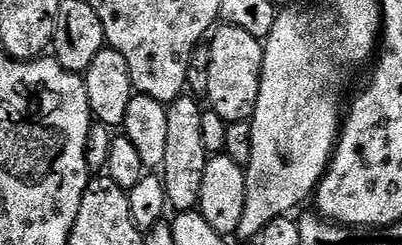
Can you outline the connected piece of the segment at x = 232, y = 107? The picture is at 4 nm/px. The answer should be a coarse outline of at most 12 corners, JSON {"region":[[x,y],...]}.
{"region":[[223,24],[207,52],[210,111],[250,121],[262,43]]}

